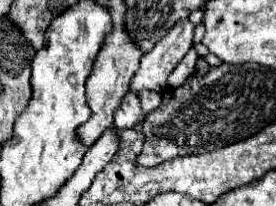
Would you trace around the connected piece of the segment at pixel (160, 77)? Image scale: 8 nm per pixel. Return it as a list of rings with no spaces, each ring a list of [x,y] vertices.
[[[189,19],[177,21],[157,45],[143,55],[141,67],[131,81],[131,91],[151,89],[163,93],[167,89],[167,77],[177,67],[177,63],[193,47],[193,29],[195,25]]]

